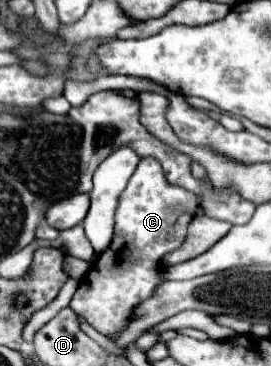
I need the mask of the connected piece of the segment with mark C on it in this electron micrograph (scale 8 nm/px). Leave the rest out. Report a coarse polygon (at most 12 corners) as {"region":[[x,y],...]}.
{"region":[[141,158],[69,308],[119,336],[165,282],[197,194]]}

